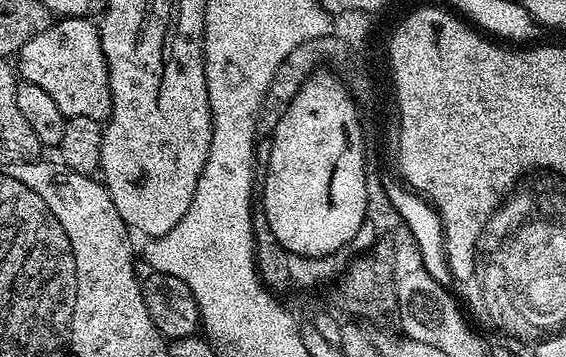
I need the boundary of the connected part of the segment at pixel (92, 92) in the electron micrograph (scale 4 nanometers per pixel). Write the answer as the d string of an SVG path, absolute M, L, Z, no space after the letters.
M81 16L59 18L41 34L29 38L17 54L17 72L28 84L41 86L63 116L84 116L100 122L111 115L111 86L99 29Z

